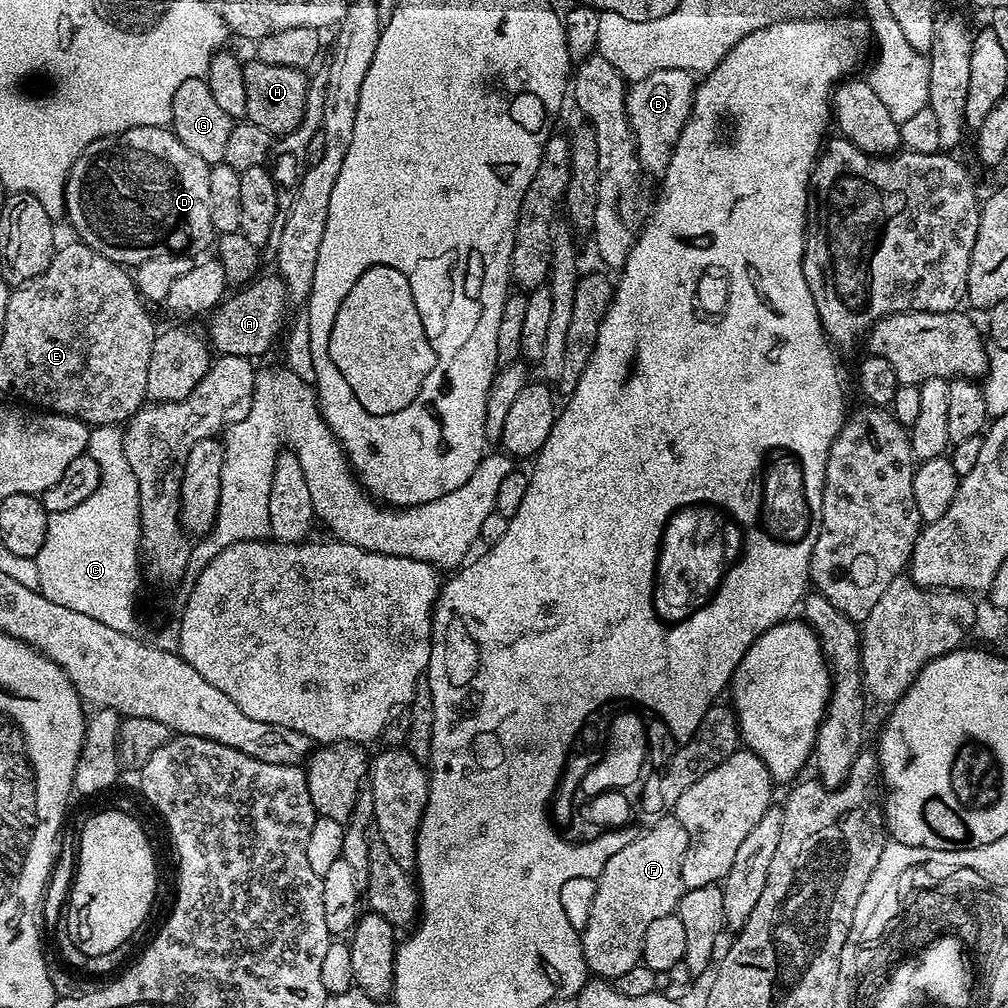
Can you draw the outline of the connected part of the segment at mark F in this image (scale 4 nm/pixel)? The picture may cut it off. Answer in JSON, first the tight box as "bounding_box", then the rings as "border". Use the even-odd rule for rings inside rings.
{"bounding_box":[580,814,688,982],"border":[[[669,814],[648,826],[645,832],[641,831],[634,838],[634,842],[630,842],[630,846],[622,846],[622,850],[618,850],[618,854],[614,854],[614,858],[610,858],[610,862],[606,862],[606,866],[601,870],[598,879],[595,881],[596,893],[592,896],[592,905],[588,908],[588,921],[585,922],[584,928],[582,924],[582,931],[580,932],[580,945],[582,946],[582,954],[586,958],[586,966],[589,973],[593,977],[603,978],[609,982],[618,979],[620,975],[625,974],[626,971],[635,968],[641,963],[640,955],[642,954],[642,938],[646,938],[646,926],[650,926],[650,922],[654,922],[654,918],[666,918],[673,915],[676,911],[676,905],[680,903],[682,889],[684,883],[682,882],[682,858],[688,849],[688,835],[682,826],[682,822],[678,822],[675,815]]]}

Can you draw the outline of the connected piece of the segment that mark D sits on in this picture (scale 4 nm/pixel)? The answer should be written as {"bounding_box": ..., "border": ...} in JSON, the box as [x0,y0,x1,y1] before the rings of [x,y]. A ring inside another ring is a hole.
{"bounding_box":[64,126,218,266],"border":[[[138,126],[125,132],[119,132],[117,136],[101,136],[99,140],[86,146],[86,150],[82,150],[82,154],[76,159],[68,175],[68,181],[64,187],[64,210],[66,220],[72,223],[73,230],[80,235],[77,236],[79,243],[90,246],[98,254],[110,258],[115,264],[125,266],[135,266],[146,262],[146,258],[158,258],[162,254],[170,254],[171,252],[197,254],[196,252],[204,252],[207,248],[209,251],[218,236],[214,222],[210,218],[210,165],[202,158],[198,158],[198,154],[194,154],[194,150],[186,150],[186,146],[182,146],[176,133],[168,126],[162,128]]]}

